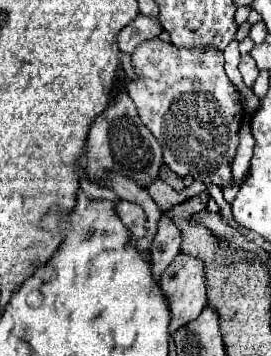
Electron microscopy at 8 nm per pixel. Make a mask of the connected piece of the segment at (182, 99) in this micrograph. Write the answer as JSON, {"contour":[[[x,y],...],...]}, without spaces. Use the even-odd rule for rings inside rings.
{"contour":[[[149,39],[135,49],[133,67],[135,73],[141,73],[141,77],[127,83],[127,93],[137,107],[141,123],[163,145],[165,165],[179,177],[191,175],[195,181],[213,183],[221,189],[231,185],[231,161],[239,145],[239,127],[243,123],[245,111],[239,91],[225,75],[223,53],[217,49],[179,49],[161,39]]]}

